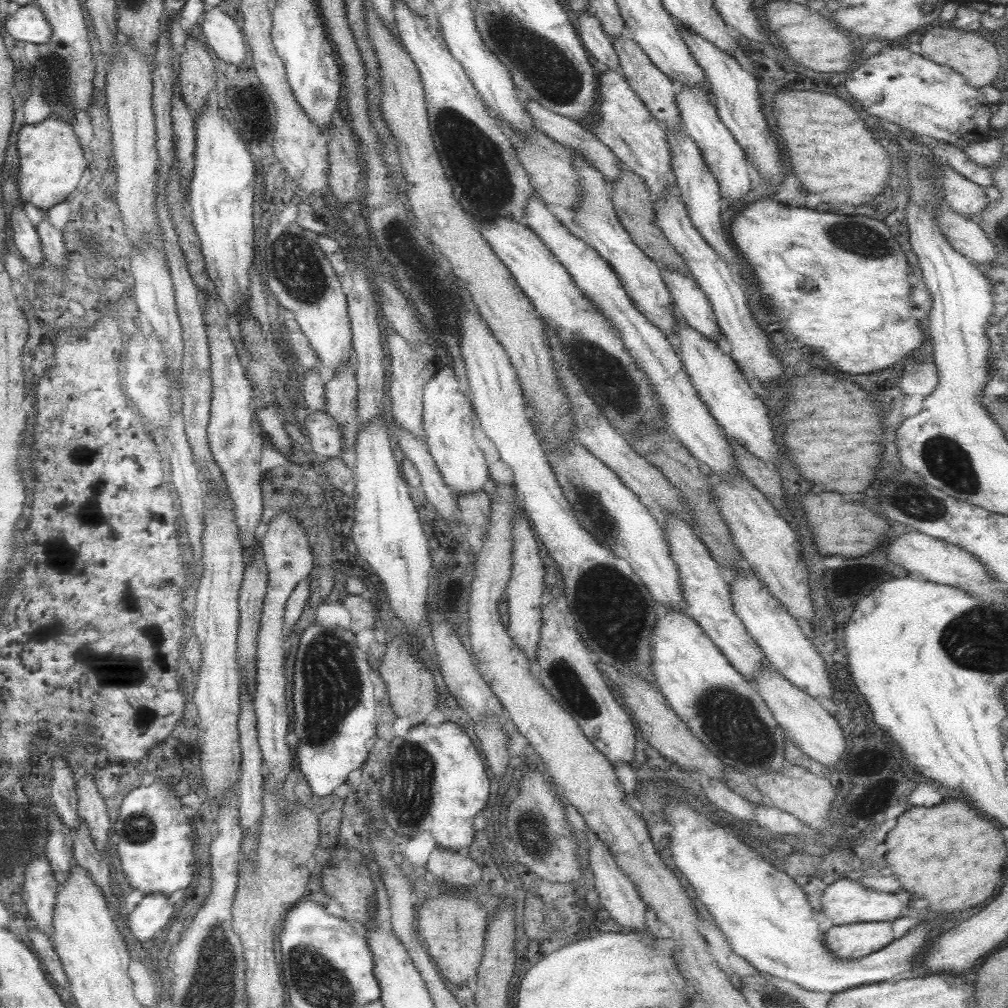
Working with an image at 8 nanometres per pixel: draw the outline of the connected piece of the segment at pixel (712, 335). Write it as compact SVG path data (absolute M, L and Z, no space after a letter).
M661 268L661 275L669 291L671 309L676 320L693 329L704 340L716 344L720 330L704 292L689 275L677 274L669 268Z

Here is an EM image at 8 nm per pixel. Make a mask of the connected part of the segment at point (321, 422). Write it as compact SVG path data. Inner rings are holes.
M325 412L308 414L299 425L303 435L309 437L311 458L337 458L341 452L341 431L335 420Z

